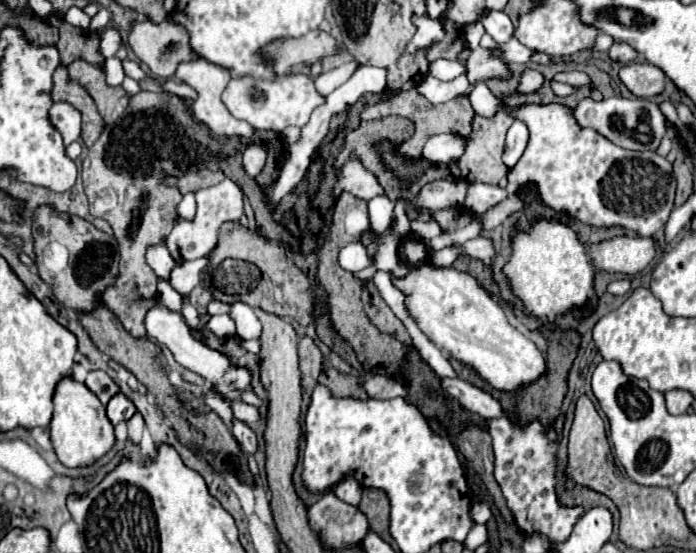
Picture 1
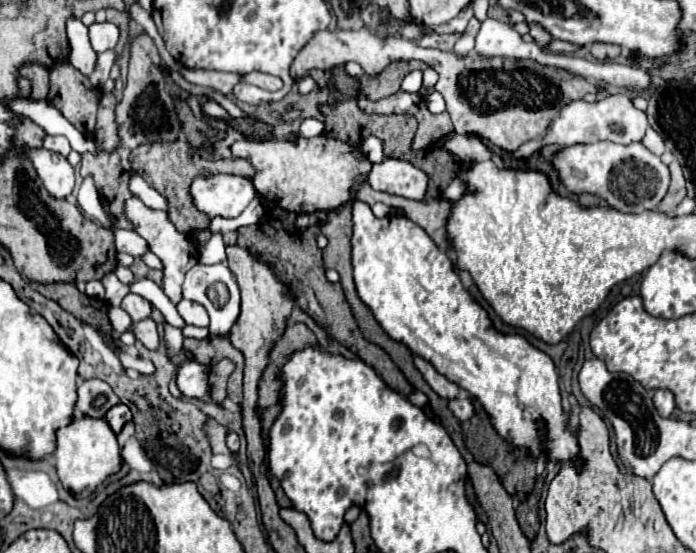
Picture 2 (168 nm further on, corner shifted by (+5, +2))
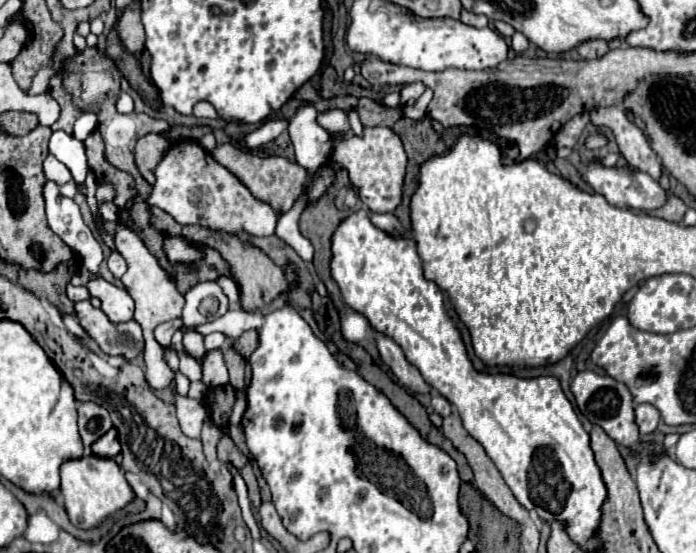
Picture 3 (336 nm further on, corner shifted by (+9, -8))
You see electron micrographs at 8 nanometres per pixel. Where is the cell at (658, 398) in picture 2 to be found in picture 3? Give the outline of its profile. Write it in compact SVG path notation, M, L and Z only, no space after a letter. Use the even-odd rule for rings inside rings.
M636 405L636 423L642 435L654 433L660 421L660 411L654 405Z

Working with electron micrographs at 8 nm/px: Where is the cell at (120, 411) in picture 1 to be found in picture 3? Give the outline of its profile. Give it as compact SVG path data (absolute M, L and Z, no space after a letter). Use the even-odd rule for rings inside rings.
M114 427L102 435L102 439L92 443L92 453L100 457L116 457L120 453L120 443L118 443L118 431Z

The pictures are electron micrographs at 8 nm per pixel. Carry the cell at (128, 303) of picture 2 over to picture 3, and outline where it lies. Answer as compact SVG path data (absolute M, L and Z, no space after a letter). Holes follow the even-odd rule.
M84 267L79 268L71 279L74 286L86 285L90 289L92 297L98 297L102 301L102 311L110 317L114 323L126 323L134 319L134 299L130 299L130 293L126 289L120 289L102 277L94 277Z

